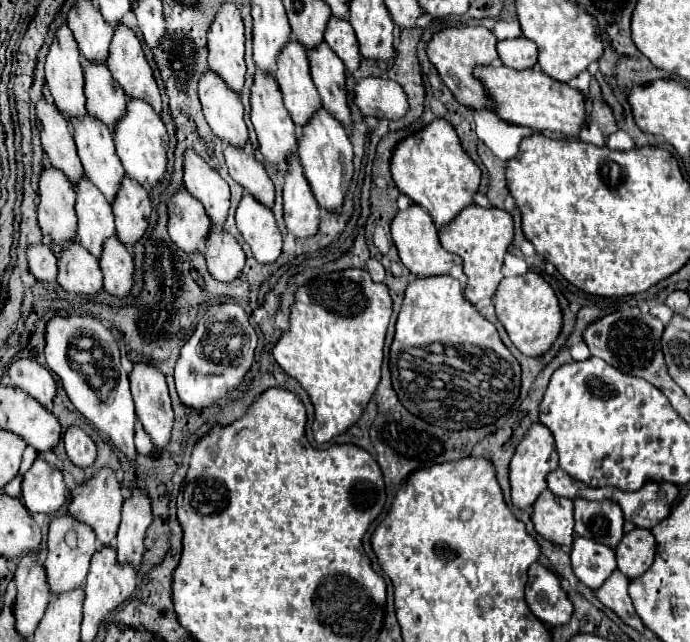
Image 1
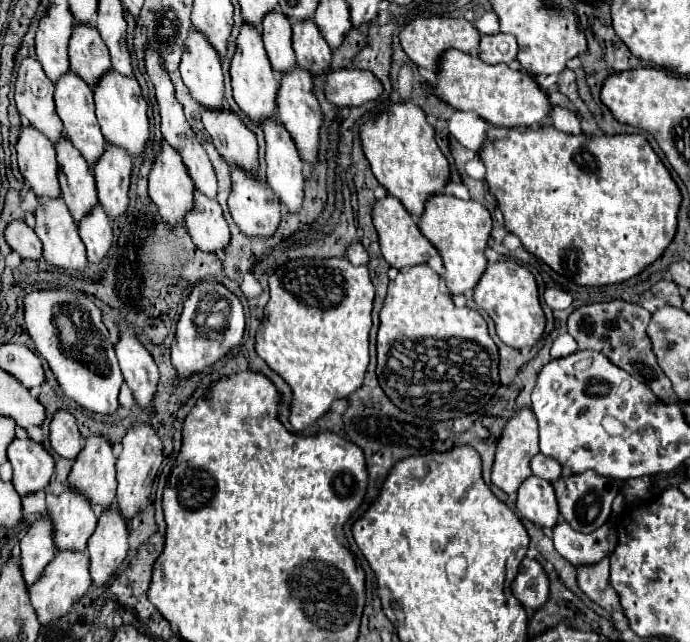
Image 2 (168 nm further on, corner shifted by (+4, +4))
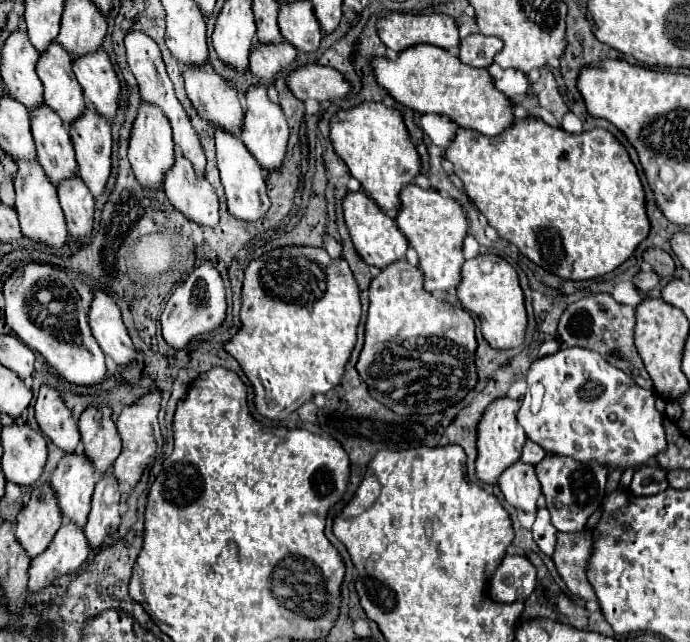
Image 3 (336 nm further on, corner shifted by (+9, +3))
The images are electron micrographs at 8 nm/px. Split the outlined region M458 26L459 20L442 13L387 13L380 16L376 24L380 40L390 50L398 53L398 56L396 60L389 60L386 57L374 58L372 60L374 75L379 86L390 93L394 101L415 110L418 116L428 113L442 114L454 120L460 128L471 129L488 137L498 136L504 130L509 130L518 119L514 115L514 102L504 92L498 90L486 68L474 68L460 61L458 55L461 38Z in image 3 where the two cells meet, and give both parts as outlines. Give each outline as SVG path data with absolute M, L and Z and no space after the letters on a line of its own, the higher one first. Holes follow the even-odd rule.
M420 12L387 13L380 16L376 24L382 43L396 53L405 53L405 50L413 49L417 44L431 44L457 56L461 46L458 26L459 20L447 14L421 14Z
M417 44L413 49L405 50L405 53L398 53L396 60L389 60L386 57L374 58L372 69L379 86L390 93L394 101L415 110L418 116L428 113L442 114L454 120L460 128L471 129L488 137L498 136L504 130L509 130L518 119L514 115L514 102L504 92L498 90L486 68L468 66L460 61L460 57L438 46Z

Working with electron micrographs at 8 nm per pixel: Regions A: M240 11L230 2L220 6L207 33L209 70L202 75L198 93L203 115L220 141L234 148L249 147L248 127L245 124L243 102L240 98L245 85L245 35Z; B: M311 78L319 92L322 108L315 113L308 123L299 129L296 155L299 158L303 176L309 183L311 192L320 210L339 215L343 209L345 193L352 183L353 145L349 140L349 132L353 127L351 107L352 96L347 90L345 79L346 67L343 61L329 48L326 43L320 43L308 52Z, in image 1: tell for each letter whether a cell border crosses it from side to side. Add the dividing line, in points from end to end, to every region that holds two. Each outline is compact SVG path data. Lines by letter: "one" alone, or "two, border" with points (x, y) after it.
A: two, border (209, 70), (215, 72), (239, 95)
B: two, border (322, 108), (336, 118), (348, 132)

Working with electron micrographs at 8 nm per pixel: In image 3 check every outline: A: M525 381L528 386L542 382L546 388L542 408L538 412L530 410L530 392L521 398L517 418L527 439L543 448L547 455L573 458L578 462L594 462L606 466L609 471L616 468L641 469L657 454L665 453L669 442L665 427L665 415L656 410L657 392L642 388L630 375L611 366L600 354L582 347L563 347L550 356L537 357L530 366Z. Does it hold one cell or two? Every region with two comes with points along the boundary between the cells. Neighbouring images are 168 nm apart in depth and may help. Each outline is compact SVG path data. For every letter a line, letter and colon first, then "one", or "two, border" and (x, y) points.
A: one

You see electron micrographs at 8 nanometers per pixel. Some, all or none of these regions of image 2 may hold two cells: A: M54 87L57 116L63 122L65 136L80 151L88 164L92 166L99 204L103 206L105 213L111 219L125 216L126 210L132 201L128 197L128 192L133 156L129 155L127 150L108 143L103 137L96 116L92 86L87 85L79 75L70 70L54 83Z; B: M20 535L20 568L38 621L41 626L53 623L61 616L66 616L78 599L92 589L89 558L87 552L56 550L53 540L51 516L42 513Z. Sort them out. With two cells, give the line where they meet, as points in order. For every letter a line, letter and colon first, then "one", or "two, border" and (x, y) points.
A: two, border (105, 139), (102, 152), (93, 166)
B: two, border (56, 550), (34, 580), (34, 583), (27, 587)

